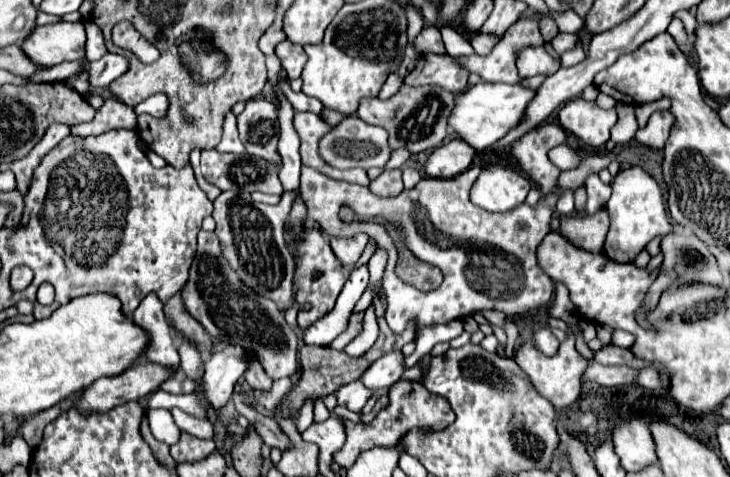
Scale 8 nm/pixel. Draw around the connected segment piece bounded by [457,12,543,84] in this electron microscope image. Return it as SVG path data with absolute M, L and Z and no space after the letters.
M535 12L533 16L527 16L527 18L521 18L517 20L507 32L505 36L495 44L495 48L491 50L491 54L487 56L459 56L457 62L461 62L461 66L469 68L473 74L479 74L483 82L505 82L505 84L519 84L521 78L517 74L517 68L515 68L515 62L517 62L517 56L521 50L525 48L531 48L531 46L541 46L543 44L543 36L539 32L539 20L543 18L541 12Z

